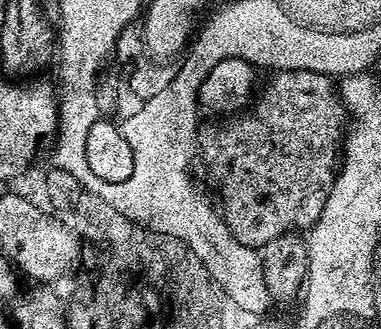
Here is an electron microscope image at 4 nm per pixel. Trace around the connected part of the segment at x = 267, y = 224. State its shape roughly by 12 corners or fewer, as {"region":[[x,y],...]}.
{"region":[[279,70],[228,128],[197,133],[223,221],[262,250],[315,227],[347,107]]}

